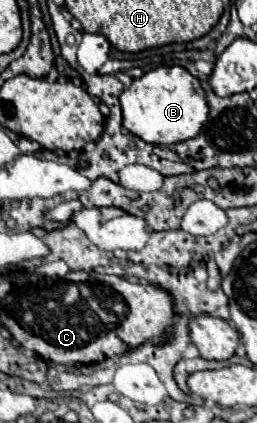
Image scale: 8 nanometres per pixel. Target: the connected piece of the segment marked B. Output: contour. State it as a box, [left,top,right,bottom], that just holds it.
[122,66,208,144]

